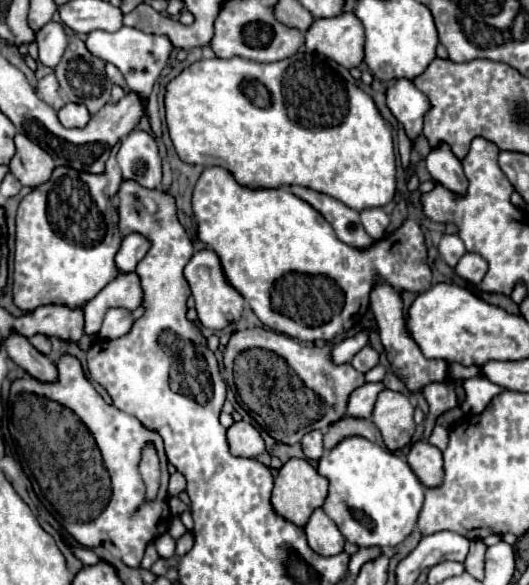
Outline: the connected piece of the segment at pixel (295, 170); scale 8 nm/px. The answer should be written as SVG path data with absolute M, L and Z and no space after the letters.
M300 50L294 56L274 62L274 64L256 64L256 62L248 62L242 58L230 58L230 60L212 58L212 60L194 62L192 66L188 66L180 76L176 76L168 84L168 92L166 92L168 130L170 130L170 138L172 138L172 144L180 156L180 160L190 162L190 164L202 164L202 166L222 166L230 174L234 174L234 178L240 186L250 188L250 190L262 190L262 188L268 190L268 188L282 188L282 186L298 184L298 186L328 194L358 212L364 208L380 208L380 206L392 202L392 198L396 196L396 154L394 154L392 132L386 126L386 122L382 120L382 116L378 114L374 100L362 88L348 82L336 68L338 68L338 64L334 64L330 58L324 58L324 56L308 52L308 50Z

